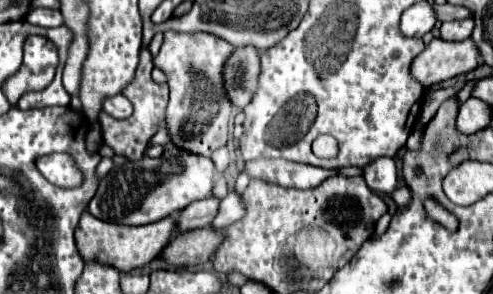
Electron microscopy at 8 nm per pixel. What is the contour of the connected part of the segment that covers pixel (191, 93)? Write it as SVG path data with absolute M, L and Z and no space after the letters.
M165 33L165 41L155 57L155 67L159 67L167 75L167 85L171 89L171 99L167 105L167 127L171 131L171 141L181 149L209 157L215 149L227 145L233 105L225 93L223 65L233 51L235 47L231 43L211 33Z

